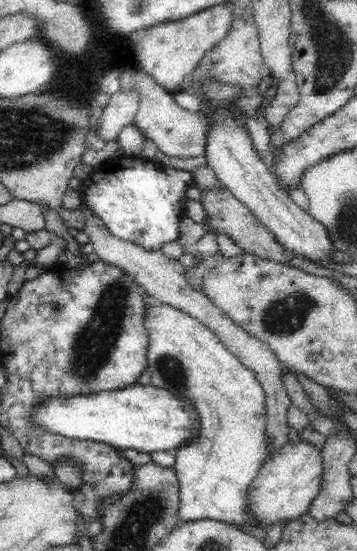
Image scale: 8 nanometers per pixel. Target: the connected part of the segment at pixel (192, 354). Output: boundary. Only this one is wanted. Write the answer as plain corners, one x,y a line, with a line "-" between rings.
147,305
145,308
145,315
143,316
143,326
145,326
147,332
147,368
146,370
151,374
151,385
155,387
162,387
164,390
174,391
176,394
180,394
184,398
190,398
190,401
194,404
194,409
198,413
198,419
200,419
201,430
198,430
197,441
194,438
186,444
182,444
181,448
174,450
176,453
176,462
174,462
174,470
176,471
179,482
179,493
177,498
180,502
180,508
178,510
178,522
179,524
190,523
196,520
214,520
218,522
224,522
232,526
246,525
252,523
258,526
258,522
255,522
254,518
250,518
250,515
246,514
246,495
248,494
249,484
251,480
258,474
258,471
262,468
262,465
268,460
267,454
269,453
267,447
267,438
264,431
266,428
265,419
265,394
261,384
257,381
255,374
249,368
246,368
244,364
240,362
240,359
232,354
221,342
220,339
211,331
207,326
204,326
199,320
192,318
186,312
182,312
170,305

